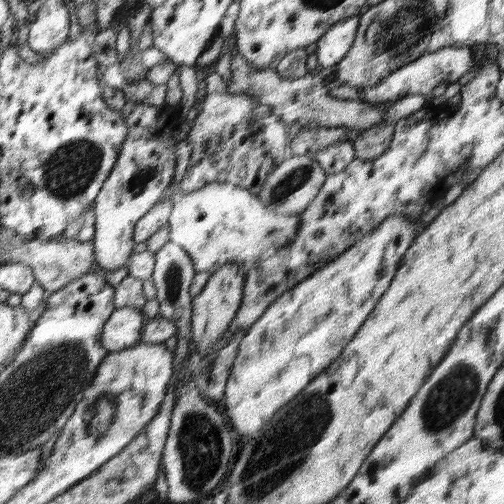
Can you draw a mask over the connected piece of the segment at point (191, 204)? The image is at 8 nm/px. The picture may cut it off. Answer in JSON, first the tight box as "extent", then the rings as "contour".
{"extent":[168,183,299,274],"contour":[[[212,183],[194,192],[181,193],[173,200],[168,236],[190,256],[196,272],[216,272],[221,266],[235,262],[246,274],[263,254],[292,241],[299,221],[296,214],[284,216],[266,208],[258,196],[243,187]]]}

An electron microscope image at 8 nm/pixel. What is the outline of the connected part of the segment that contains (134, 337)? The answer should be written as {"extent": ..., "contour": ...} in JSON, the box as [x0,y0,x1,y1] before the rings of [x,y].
{"extent":[103,307,142,352],"contour":[[[125,307],[116,309],[103,328],[103,346],[109,352],[131,348],[140,341],[142,332],[142,312],[140,309]]]}

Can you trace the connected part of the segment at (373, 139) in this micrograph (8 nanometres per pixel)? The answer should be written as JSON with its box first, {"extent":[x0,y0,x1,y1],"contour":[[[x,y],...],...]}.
{"extent":[353,122,394,161],"contour":[[[382,122],[356,134],[353,147],[357,158],[371,161],[382,156],[391,143],[394,127],[393,123]]]}

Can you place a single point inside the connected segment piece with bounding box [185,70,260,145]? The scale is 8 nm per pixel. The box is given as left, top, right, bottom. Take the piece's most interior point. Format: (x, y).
(220, 109)

